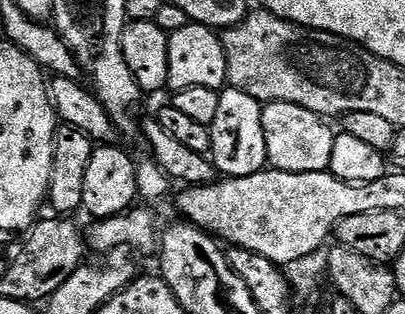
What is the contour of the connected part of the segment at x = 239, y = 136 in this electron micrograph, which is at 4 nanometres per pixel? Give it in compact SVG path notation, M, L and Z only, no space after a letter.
M227 87L219 92L220 108L210 126L209 156L214 168L223 178L247 177L267 168L266 144L264 143L263 102L257 101L242 89Z

